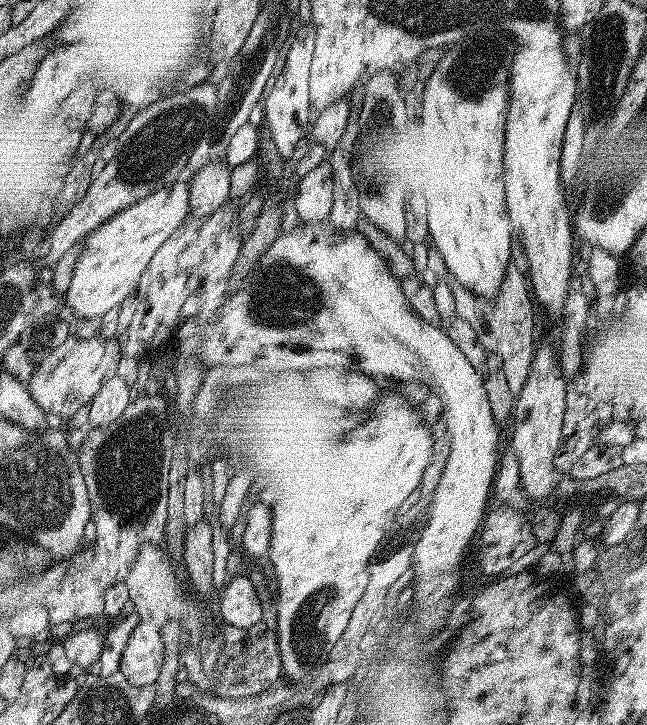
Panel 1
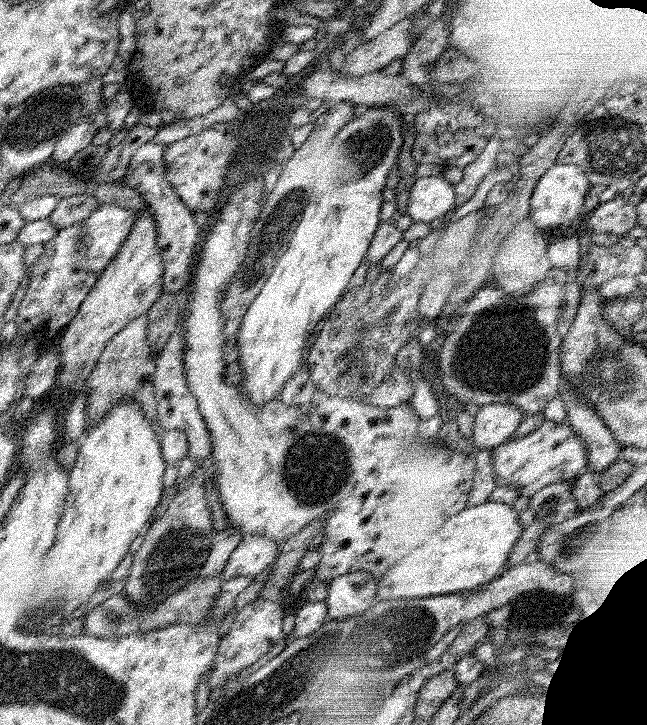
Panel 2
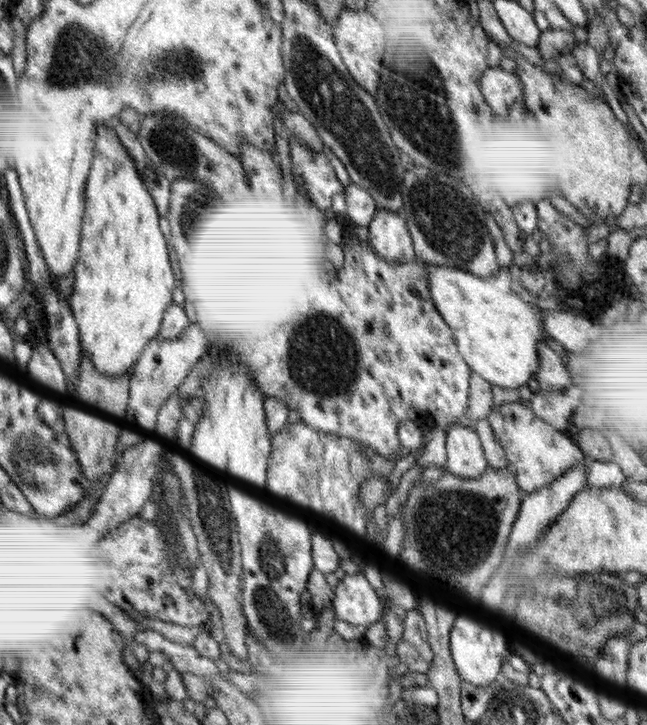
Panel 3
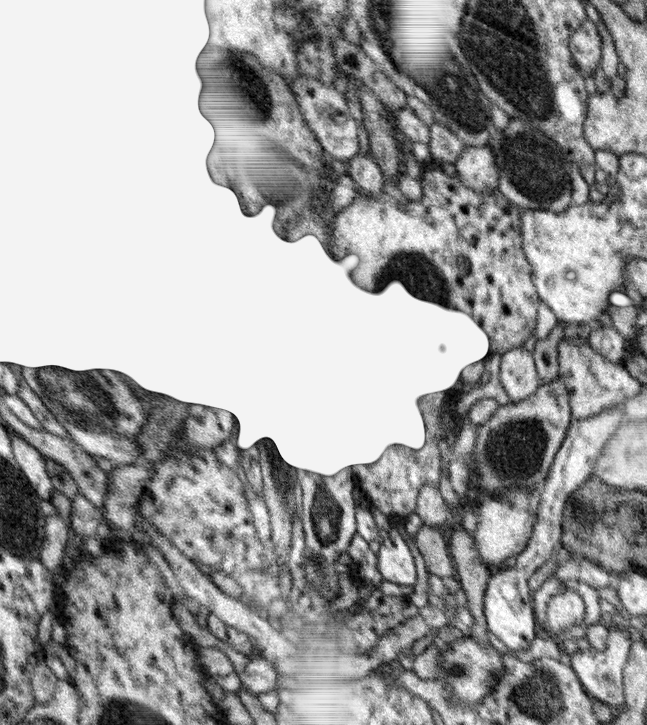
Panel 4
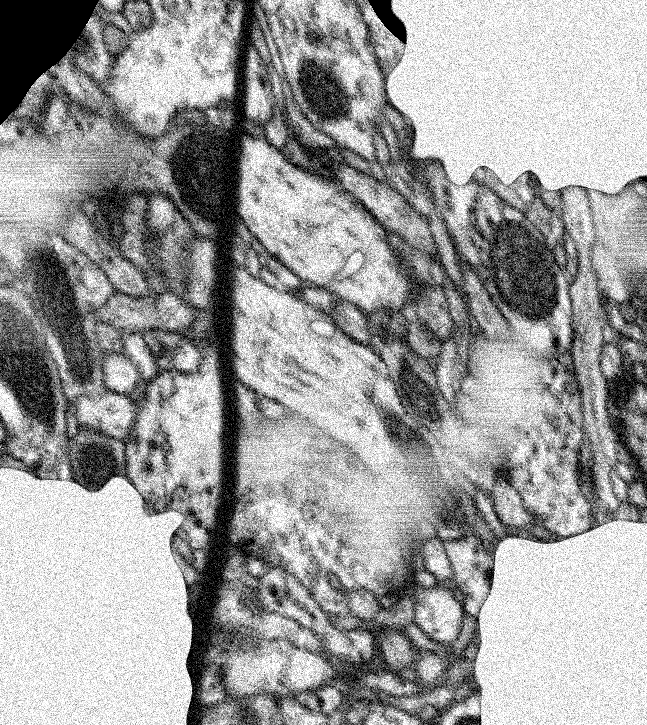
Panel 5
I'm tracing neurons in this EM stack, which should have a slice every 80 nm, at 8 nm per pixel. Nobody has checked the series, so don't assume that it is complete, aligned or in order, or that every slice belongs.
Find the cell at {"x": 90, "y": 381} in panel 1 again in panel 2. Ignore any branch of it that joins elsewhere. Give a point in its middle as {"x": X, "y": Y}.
{"x": 551, "y": 452}

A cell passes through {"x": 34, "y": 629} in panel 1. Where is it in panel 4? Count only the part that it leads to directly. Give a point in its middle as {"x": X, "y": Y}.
{"x": 637, "y": 594}

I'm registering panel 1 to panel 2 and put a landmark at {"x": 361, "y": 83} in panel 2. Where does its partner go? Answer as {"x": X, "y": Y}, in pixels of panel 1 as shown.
{"x": 334, "y": 674}

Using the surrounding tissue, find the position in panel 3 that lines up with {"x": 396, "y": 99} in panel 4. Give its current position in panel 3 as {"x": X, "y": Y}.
{"x": 315, "y": 154}

